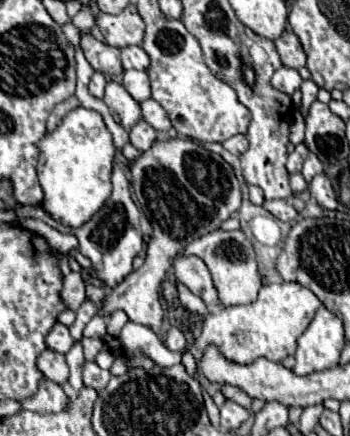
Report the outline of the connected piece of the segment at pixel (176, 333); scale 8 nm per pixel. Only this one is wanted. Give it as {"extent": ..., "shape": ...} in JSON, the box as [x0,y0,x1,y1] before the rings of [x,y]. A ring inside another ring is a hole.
{"extent":[165,326,187,350],"shape":[[[171,326],[169,330],[167,330],[167,336],[165,336],[165,348],[169,348],[169,350],[183,350],[185,346],[187,346],[187,338],[185,338],[185,334],[179,330],[179,328],[175,328],[175,326]]]}

